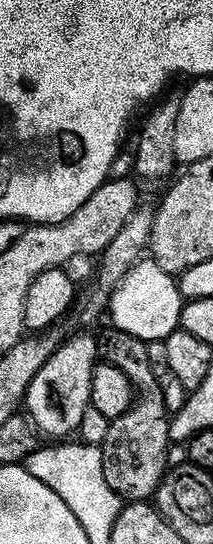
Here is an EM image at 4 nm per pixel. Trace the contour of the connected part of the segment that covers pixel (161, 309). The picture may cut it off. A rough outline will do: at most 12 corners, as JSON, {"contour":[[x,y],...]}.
{"contour":[[139,258],[110,294],[109,323],[143,340],[177,330],[177,279]]}

